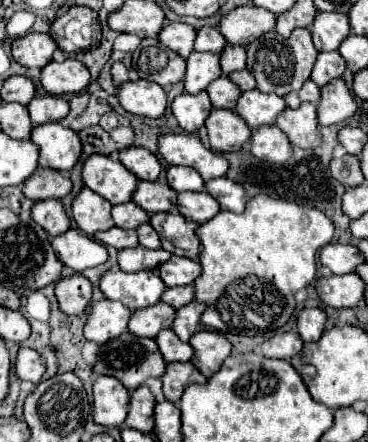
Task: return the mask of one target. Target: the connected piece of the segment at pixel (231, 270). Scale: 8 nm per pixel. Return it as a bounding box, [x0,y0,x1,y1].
[194,195,334,337]

